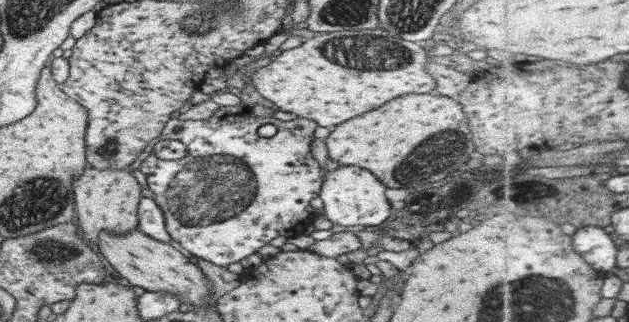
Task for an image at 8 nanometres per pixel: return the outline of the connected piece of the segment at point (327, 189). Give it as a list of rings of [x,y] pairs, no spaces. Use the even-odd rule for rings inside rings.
[[[330,166],[322,181],[317,196],[322,201],[324,216],[334,225],[376,227],[392,215],[391,205],[384,196],[385,186],[365,169],[355,166]]]

